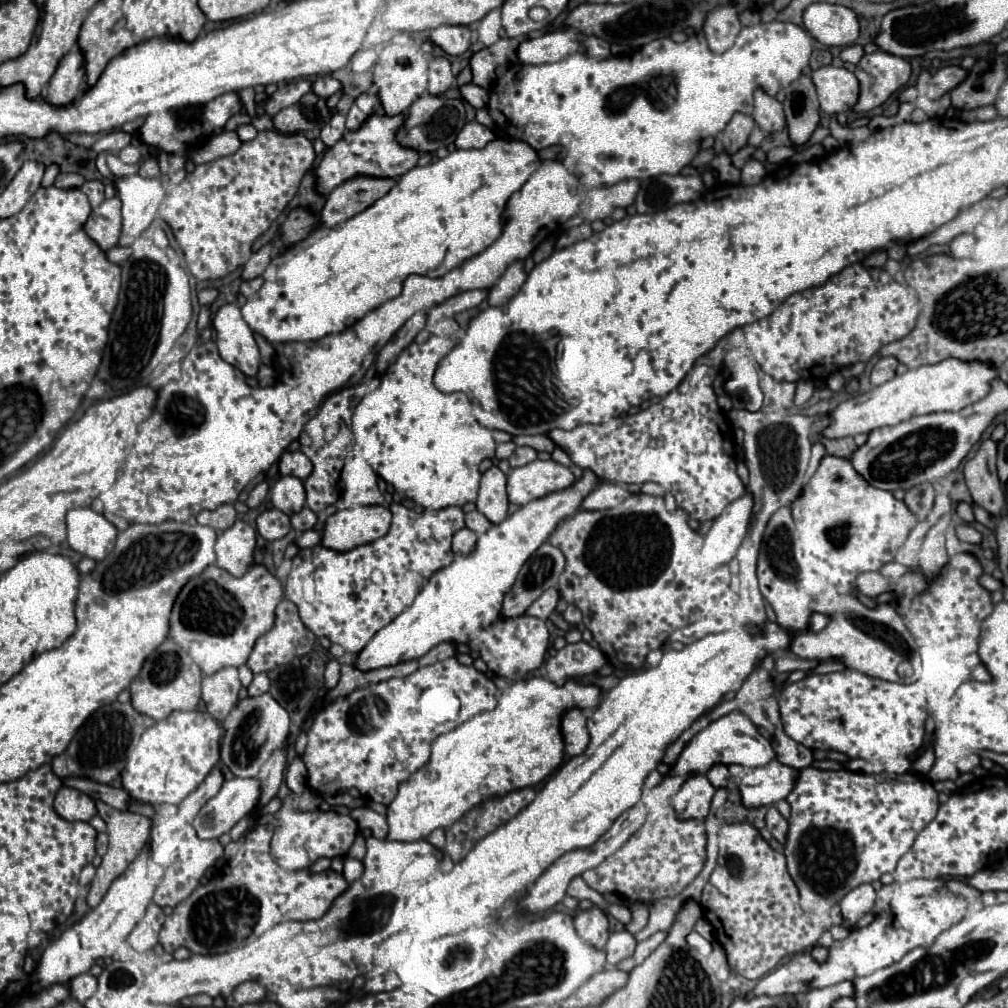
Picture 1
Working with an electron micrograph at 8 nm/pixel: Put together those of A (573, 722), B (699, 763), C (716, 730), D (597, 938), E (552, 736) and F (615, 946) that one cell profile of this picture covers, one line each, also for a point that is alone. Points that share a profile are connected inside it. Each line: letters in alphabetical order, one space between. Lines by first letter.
A
B C
D
E
F

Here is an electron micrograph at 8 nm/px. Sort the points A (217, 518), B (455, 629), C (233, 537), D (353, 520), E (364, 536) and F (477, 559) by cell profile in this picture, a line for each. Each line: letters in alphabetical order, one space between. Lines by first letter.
A
B F
C
D E

